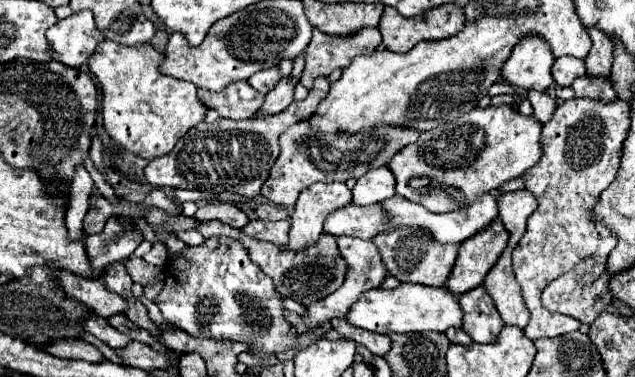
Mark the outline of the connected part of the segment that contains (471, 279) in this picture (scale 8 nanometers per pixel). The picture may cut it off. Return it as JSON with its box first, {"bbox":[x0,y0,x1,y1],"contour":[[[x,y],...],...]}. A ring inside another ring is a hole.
{"bbox":[446,220,510,296],"contour":[[[494,220],[488,228],[476,232],[472,240],[464,240],[458,250],[458,258],[446,288],[452,290],[452,294],[460,296],[480,286],[488,270],[496,264],[496,260],[504,252],[508,238],[510,236],[504,224],[500,224],[500,220]]]}

